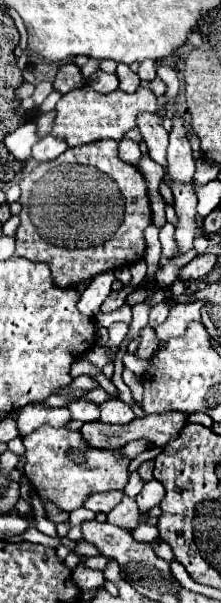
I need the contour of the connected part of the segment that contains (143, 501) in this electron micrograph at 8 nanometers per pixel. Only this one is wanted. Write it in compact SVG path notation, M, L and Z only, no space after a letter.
M157 480L145 482L143 490L141 490L141 492L137 494L137 498L135 498L135 500L137 500L137 506L139 506L139 512L143 514L145 510L157 506L157 504L163 500L163 494L165 494L165 488L163 488L161 482L157 482Z

